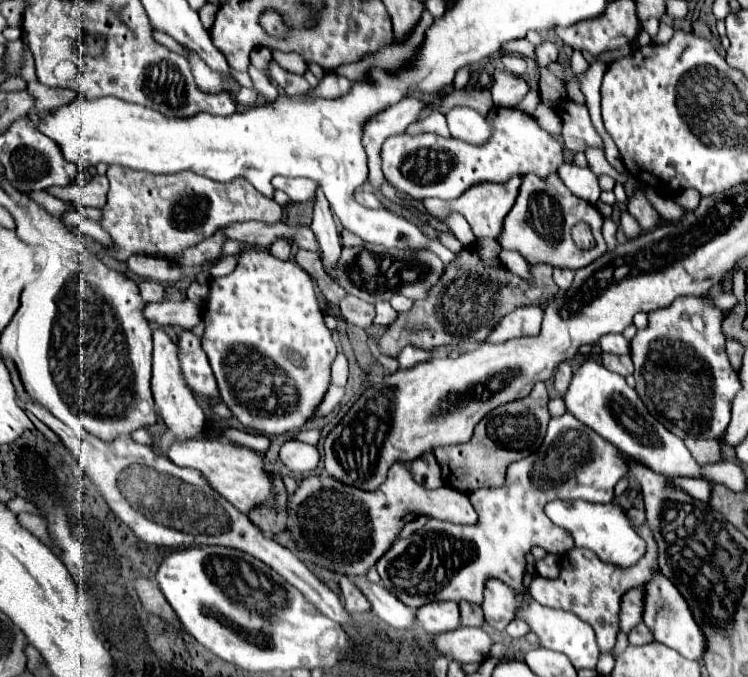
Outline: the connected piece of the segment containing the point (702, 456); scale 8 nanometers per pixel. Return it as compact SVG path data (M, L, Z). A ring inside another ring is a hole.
M687 438L687 440L685 440L685 446L687 446L687 450L691 452L691 456L695 458L695 462L699 462L699 466L723 462L723 452L721 452L719 440Z

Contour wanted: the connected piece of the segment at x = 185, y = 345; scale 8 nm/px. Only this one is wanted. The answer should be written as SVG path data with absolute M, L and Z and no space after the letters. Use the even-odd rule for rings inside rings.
M183 332L177 346L179 346L179 360L181 360L181 368L183 368L187 386L193 392L205 394L209 398L219 396L213 370L201 348L201 338L197 338L193 332Z

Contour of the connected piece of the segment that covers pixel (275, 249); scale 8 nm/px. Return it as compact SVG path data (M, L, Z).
M277 240L271 244L269 252L279 260L289 260L291 258L291 244L287 240Z

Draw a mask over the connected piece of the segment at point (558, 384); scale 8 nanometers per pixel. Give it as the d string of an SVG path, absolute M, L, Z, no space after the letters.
M567 362L559 364L559 368L555 372L555 388L557 388L559 394L565 394L567 386L569 386L569 380L571 380L571 374L573 374L573 368Z

